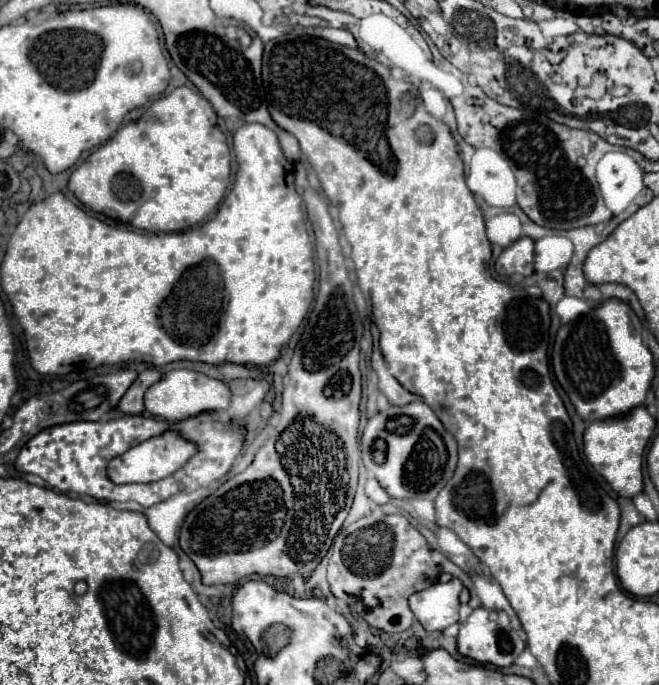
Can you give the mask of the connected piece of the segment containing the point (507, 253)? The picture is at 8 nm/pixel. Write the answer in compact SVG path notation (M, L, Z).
M520 238L512 246L504 248L496 260L498 274L500 274L500 268L504 270L504 274L530 276L534 272L534 240Z

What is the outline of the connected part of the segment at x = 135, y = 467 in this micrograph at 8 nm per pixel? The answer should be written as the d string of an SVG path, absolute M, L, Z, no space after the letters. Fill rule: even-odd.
M166 430L164 434L148 438L140 442L140 446L132 446L132 450L126 450L124 454L112 458L112 462L108 462L108 478L116 484L162 480L180 470L180 466L184 466L184 462L188 462L192 454L196 454L196 446L192 446L192 442L184 442L184 438L176 434L176 430Z

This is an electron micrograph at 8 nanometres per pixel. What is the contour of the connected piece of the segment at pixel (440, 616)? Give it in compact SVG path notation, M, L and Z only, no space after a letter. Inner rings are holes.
M452 578L446 584L436 582L428 586L428 590L420 590L412 594L410 608L416 620L424 626L424 630L436 632L458 622L460 590L462 590L462 582L458 578Z

